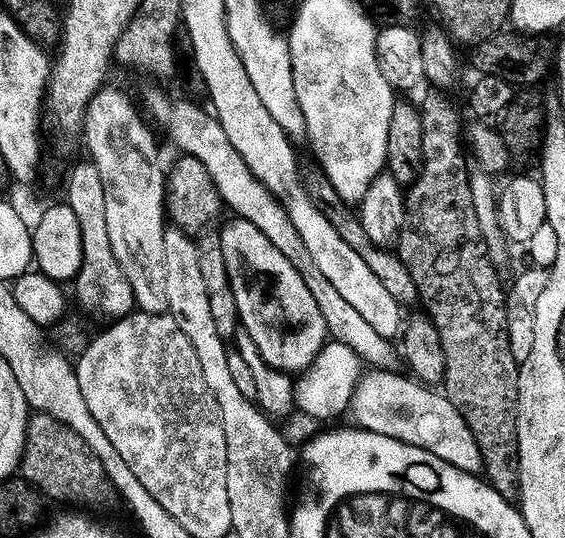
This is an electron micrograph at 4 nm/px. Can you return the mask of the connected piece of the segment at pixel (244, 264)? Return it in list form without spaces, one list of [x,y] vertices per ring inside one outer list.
[[[237,216],[231,220],[226,226],[221,227],[219,237],[220,246],[223,248],[224,267],[227,268],[227,277],[230,280],[232,294],[235,296],[237,320],[240,322],[241,332],[252,339],[264,363],[271,369],[278,370],[278,331],[274,331],[264,317],[264,309],[268,307],[262,299],[262,291],[260,291],[262,285],[252,275],[254,275],[254,267],[262,267],[268,261],[268,257],[280,255],[280,251],[276,251],[276,247],[252,223]]]

